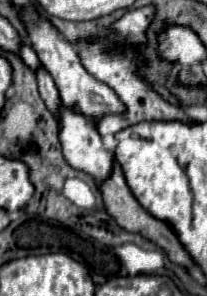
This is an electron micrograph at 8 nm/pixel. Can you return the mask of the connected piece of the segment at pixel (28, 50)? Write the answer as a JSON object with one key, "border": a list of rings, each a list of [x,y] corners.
{"border":[[[23,42],[21,44],[21,50],[19,50],[19,56],[23,58],[23,62],[31,68],[31,70],[37,70],[39,68],[39,58],[37,58],[37,54],[35,54],[35,50],[31,48],[31,44],[27,44],[27,42]]]}

